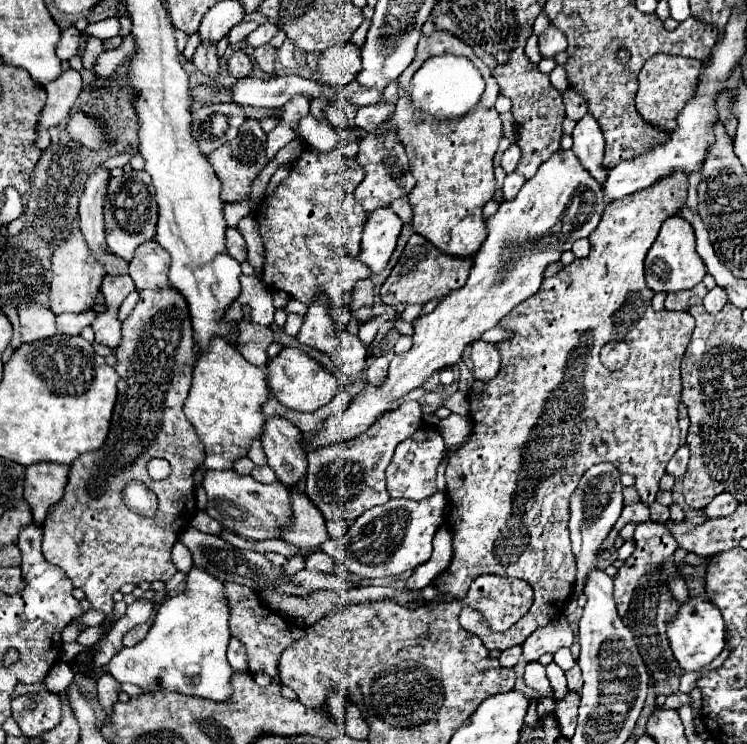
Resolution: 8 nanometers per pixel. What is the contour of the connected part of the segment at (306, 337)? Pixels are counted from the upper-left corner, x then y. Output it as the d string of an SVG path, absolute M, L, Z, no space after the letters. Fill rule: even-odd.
M316 300L312 306L308 306L308 314L304 318L302 330L298 332L298 342L306 344L310 348L316 348L328 356L332 356L332 350L338 346L338 336L332 326L330 318L330 306L324 300Z

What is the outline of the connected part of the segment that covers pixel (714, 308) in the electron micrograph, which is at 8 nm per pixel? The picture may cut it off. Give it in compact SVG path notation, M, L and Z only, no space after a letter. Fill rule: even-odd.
M712 288L706 298L704 298L704 308L710 312L710 314L716 314L724 308L724 304L728 302L728 296L722 288Z

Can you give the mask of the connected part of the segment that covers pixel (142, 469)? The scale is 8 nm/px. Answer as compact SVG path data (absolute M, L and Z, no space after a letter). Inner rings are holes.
M174 288L142 290L138 304L122 322L122 344L114 350L114 354L118 360L114 370L118 372L120 380L108 438L104 440L104 446L100 450L94 450L94 454L84 454L84 458L72 462L64 496L60 502L50 506L46 514L42 540L44 558L50 564L60 566L72 580L74 588L84 590L94 610L106 614L104 626L108 626L112 620L112 594L118 592L122 584L130 582L136 586L142 582L152 584L154 580L166 582L176 574L170 552L182 530L190 526L190 518L196 512L194 472L204 462L204 444L182 412L184 400L192 386L192 372L198 362L184 296L180 292L176 294ZM152 458L172 458L172 474L160 482L154 482L146 470L146 464ZM130 480L140 480L156 494L158 510L154 518L134 514L122 502L122 490Z

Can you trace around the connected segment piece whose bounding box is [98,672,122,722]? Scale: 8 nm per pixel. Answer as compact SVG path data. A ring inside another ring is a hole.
M104 674L100 680L98 680L98 702L102 706L102 710L106 712L106 718L104 722L110 722L110 714L112 714L112 706L118 702L118 694L120 694L120 682L116 682L112 678L112 674Z

